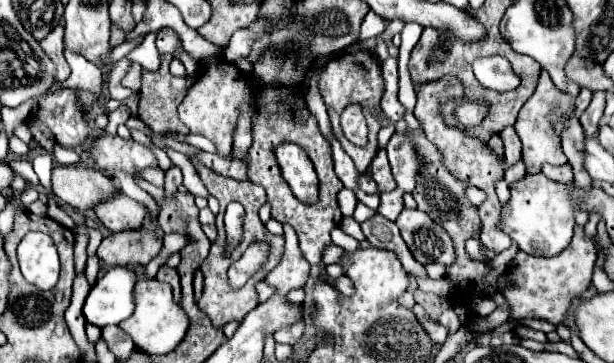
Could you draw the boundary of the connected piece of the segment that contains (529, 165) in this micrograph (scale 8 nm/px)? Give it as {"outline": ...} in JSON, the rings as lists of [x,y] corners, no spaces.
{"outline":[[[546,70],[540,72],[538,76],[538,84],[534,94],[526,100],[526,104],[522,106],[518,120],[514,124],[520,140],[522,140],[522,160],[526,164],[526,174],[538,174],[544,162],[550,164],[566,164],[566,156],[560,148],[560,132],[564,130],[564,124],[568,122],[568,116],[572,116],[576,112],[574,106],[574,98],[566,92],[560,92]]]}

